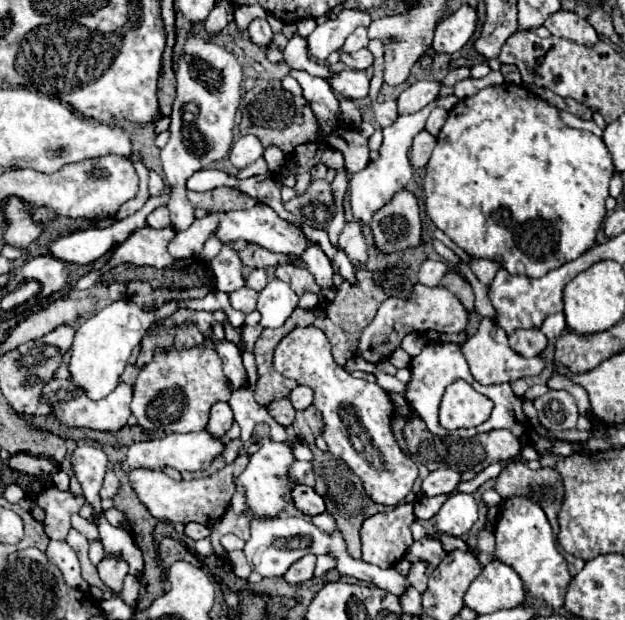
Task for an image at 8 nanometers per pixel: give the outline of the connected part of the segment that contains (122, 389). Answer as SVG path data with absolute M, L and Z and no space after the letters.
M51 380L51 384L47 384L47 388L43 388L43 396L45 400L53 406L55 416L67 424L67 426L77 426L77 428L93 428L93 430L103 430L103 432L115 432L119 428L123 428L127 424L127 418L131 416L131 396L133 396L133 388L131 384L119 382L117 388L103 400L91 400L87 398L87 394L83 392L83 388L75 386L71 380Z

